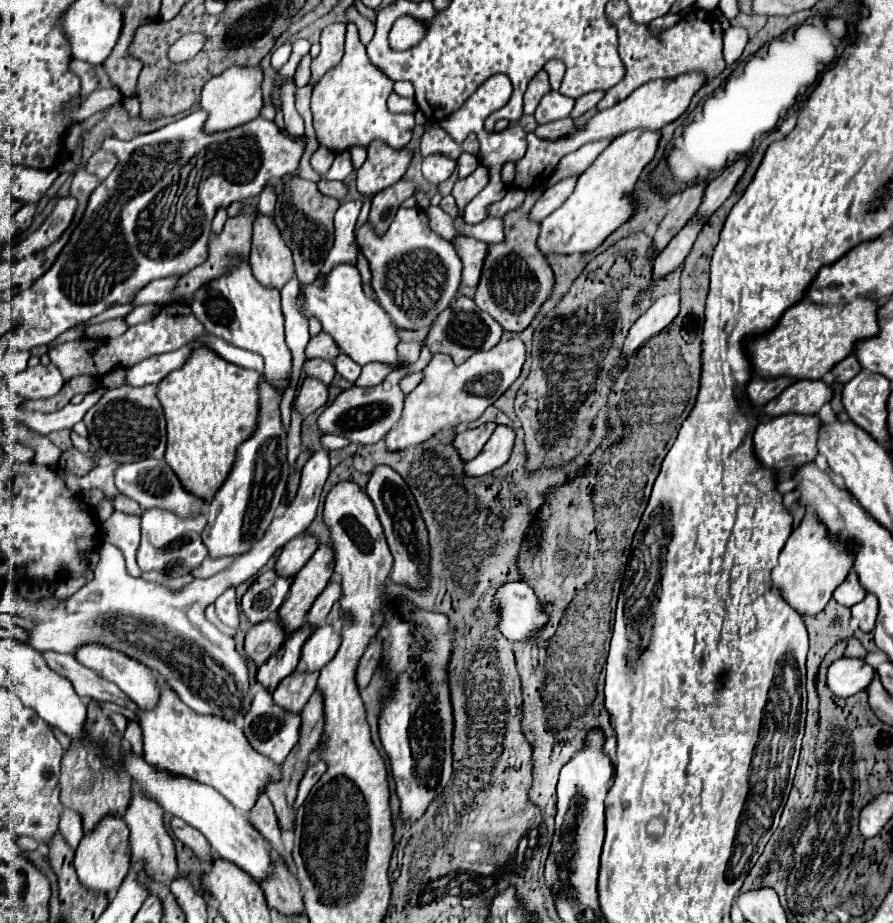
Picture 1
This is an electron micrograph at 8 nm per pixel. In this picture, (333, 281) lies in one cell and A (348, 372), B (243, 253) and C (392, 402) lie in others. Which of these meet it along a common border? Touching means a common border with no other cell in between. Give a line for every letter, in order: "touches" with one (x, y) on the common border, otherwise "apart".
A: touches (351, 358)
B: apart
C: touches (399, 369)

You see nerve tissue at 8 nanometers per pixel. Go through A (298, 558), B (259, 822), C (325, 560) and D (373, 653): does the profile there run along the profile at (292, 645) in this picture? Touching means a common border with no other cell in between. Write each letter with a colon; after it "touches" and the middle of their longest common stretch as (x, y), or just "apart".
A: apart
B: apart
C: touches (297, 629)
D: apart

